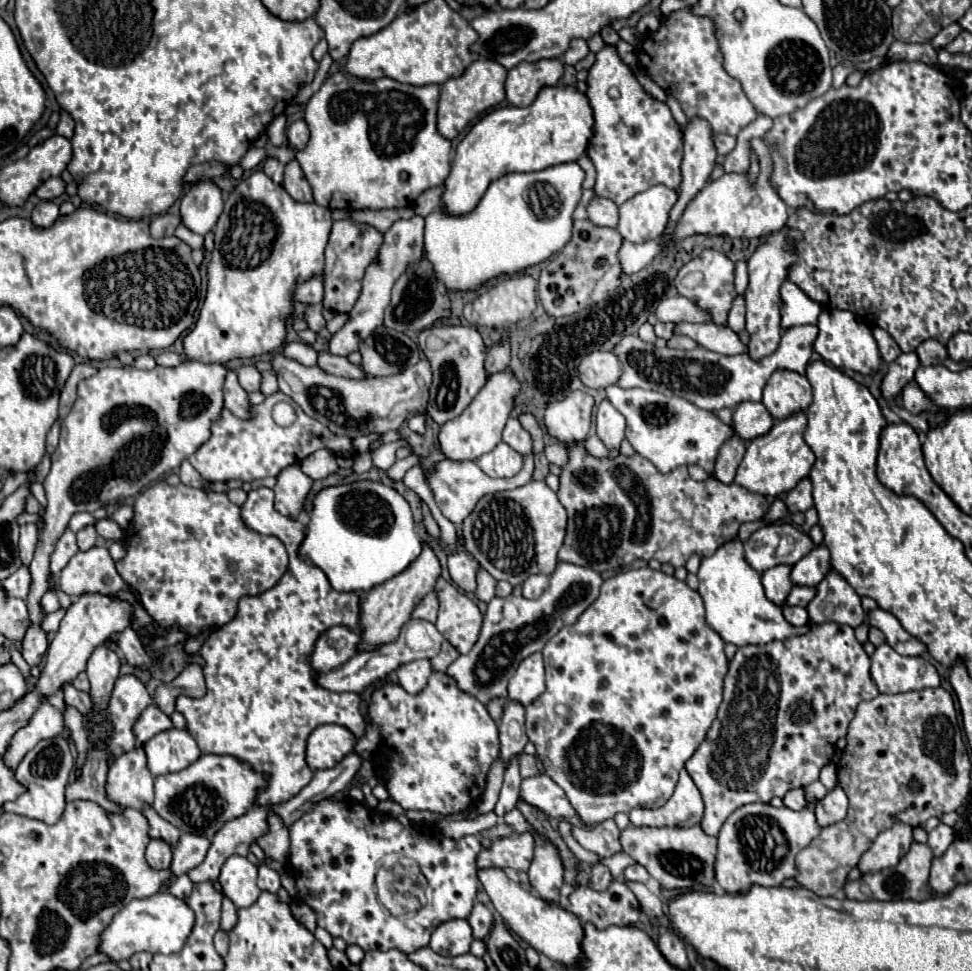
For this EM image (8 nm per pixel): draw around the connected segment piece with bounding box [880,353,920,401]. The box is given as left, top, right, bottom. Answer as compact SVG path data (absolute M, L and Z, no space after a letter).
M902 353L896 361L892 361L886 367L886 375L880 385L882 397L888 401L894 399L902 391L902 387L914 379L918 365L920 365L920 361L918 361L916 353Z

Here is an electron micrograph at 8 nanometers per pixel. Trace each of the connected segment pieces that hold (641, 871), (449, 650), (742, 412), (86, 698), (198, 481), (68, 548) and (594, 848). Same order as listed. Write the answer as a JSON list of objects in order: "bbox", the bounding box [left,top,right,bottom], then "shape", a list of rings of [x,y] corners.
[{"bbox":[624,865,648,883],"shape":[[[628,865],[626,869],[624,869],[624,879],[628,879],[628,881],[640,881],[640,883],[646,883],[648,881],[648,871],[642,867],[642,865]]]},{"bbox":[432,641,458,671],"shape":[[[444,641],[444,643],[442,643],[440,653],[432,659],[432,669],[434,669],[434,671],[446,671],[446,669],[448,669],[448,665],[458,657],[458,651],[454,649],[448,641]]]},{"bbox":[734,403,774,441],"shape":[[[740,403],[734,409],[734,431],[744,439],[750,441],[754,437],[760,437],[764,433],[770,431],[770,427],[774,425],[774,419],[770,417],[770,413],[766,411],[766,407],[762,403]]]},{"bbox":[64,685,92,715],"shape":[[[66,685],[66,695],[64,695],[64,703],[76,707],[82,715],[90,715],[92,713],[92,699],[88,693],[74,689],[72,685]]]},{"bbox":[180,461,204,487],"shape":[[[184,461],[180,465],[180,481],[184,485],[190,485],[190,487],[204,487],[204,479],[200,477],[200,473],[188,461]]]},{"bbox":[50,529,78,577],"shape":[[[66,529],[62,533],[62,537],[58,539],[58,543],[54,547],[54,553],[50,557],[50,571],[52,571],[52,575],[56,577],[64,569],[64,565],[70,561],[70,557],[74,557],[76,553],[78,553],[76,535],[70,529]]]},{"bbox":[572,819,620,859],"shape":[[[606,819],[606,823],[598,823],[598,827],[586,827],[586,825],[572,825],[572,837],[588,851],[596,853],[598,857],[606,859],[620,851],[618,841],[618,827],[612,819]]]}]

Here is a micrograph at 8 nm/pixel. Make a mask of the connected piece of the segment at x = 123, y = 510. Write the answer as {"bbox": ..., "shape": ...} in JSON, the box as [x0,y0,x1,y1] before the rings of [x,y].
{"bbox":[112,505,134,529],"shape":[[[120,505],[120,507],[114,511],[114,515],[112,515],[112,519],[114,519],[122,529],[128,529],[128,527],[130,527],[132,517],[134,517],[134,507],[132,507],[132,505]]]}

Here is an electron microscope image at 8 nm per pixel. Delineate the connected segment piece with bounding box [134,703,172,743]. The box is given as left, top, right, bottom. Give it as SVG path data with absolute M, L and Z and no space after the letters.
M150 705L144 709L144 713L140 715L140 719L134 725L134 735L138 737L140 743L146 743L148 739L152 739L156 733L162 733L166 729L172 729L172 721L166 713L160 711L158 705Z

